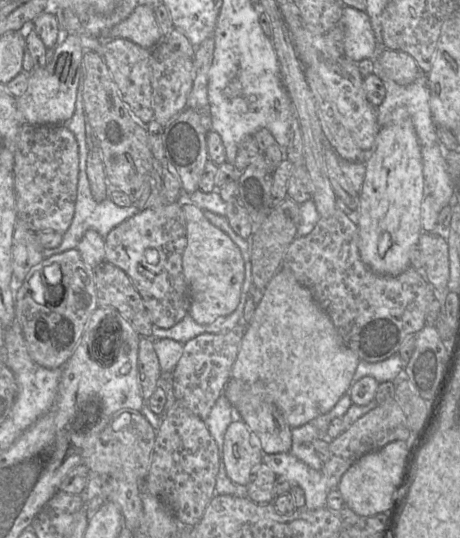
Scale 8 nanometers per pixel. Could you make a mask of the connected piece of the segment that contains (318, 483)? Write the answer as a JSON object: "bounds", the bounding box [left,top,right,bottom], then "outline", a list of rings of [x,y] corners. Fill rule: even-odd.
{"bounds":[263,452,328,510],"outline":[[[290,452],[263,454],[266,464],[277,477],[284,478],[290,485],[299,486],[304,491],[305,508],[316,510],[326,507],[328,487],[321,470],[314,470],[297,459]]]}

